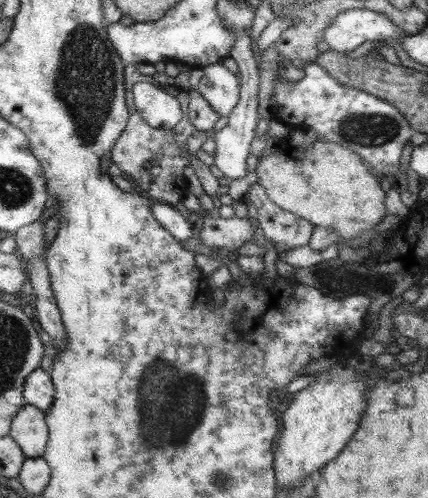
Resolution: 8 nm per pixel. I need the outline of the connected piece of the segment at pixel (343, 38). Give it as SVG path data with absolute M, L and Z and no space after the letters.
M350 9L329 21L323 40L331 51L354 51L364 42L386 42L387 38L401 39L404 35L387 16L366 9Z

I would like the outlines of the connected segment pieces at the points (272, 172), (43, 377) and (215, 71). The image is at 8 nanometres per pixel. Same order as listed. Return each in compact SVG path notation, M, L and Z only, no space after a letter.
M316 139L316 144L308 146L306 153L291 148L284 140L277 143L271 154L259 156L255 163L256 183L263 188L267 198L281 210L296 214L299 218L310 222L314 227L325 227L334 230L341 241L351 240L362 230L373 228L381 220L385 220L386 212L383 207L385 193L379 187L379 182L369 173L368 166L355 152L331 144L327 139Z
M40 367L29 372L23 381L21 396L24 398L25 404L38 407L40 411L45 412L50 408L53 393L54 388L49 373Z
M221 63L200 69L203 76L196 86L196 91L220 117L227 117L239 96L240 83L237 75L226 70Z

